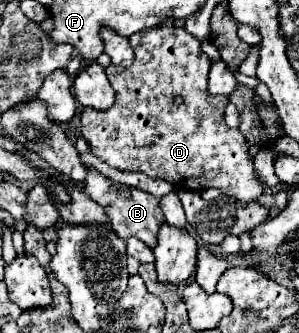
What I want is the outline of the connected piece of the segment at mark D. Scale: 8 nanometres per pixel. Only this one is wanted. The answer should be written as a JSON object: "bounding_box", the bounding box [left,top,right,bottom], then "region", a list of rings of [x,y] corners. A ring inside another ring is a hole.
{"bounding_box":[82,22,264,204],"region":[[[164,22],[164,26],[132,34],[130,46],[136,54],[130,68],[114,64],[106,68],[106,76],[116,92],[114,106],[104,112],[94,108],[82,110],[82,136],[88,140],[92,154],[116,170],[142,172],[152,178],[162,178],[176,190],[202,192],[204,188],[218,188],[222,194],[234,196],[244,204],[258,202],[264,194],[264,184],[254,170],[254,158],[248,152],[246,138],[238,128],[228,128],[224,122],[228,98],[210,96],[206,90],[210,60],[202,52],[200,42],[196,42],[196,38],[192,38],[186,30],[174,28],[174,22]],[[172,96],[182,96],[184,102],[176,106],[172,104]]]}

